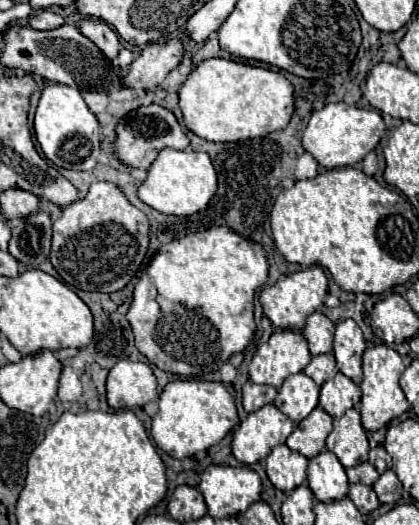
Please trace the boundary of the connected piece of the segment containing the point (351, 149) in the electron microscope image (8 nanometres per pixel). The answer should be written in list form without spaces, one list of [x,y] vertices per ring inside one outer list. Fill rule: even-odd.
[[[334,102],[326,104],[322,110],[312,114],[302,136],[302,146],[316,158],[316,162],[322,168],[332,170],[332,168],[352,166],[364,160],[364,156],[376,148],[382,134],[384,134],[384,120],[378,110],[364,110],[348,106],[344,102]]]

